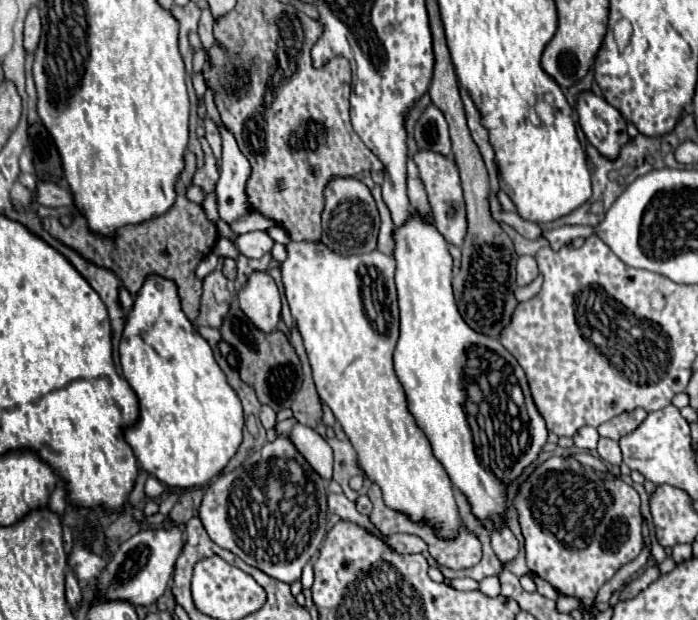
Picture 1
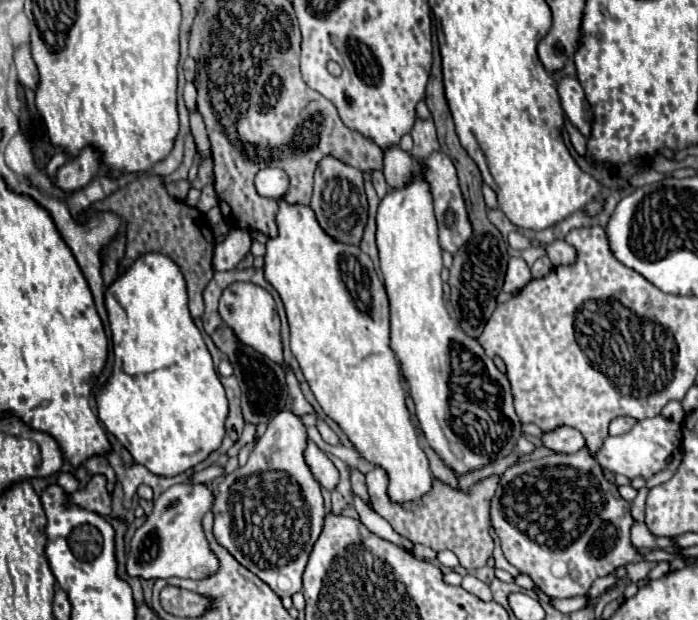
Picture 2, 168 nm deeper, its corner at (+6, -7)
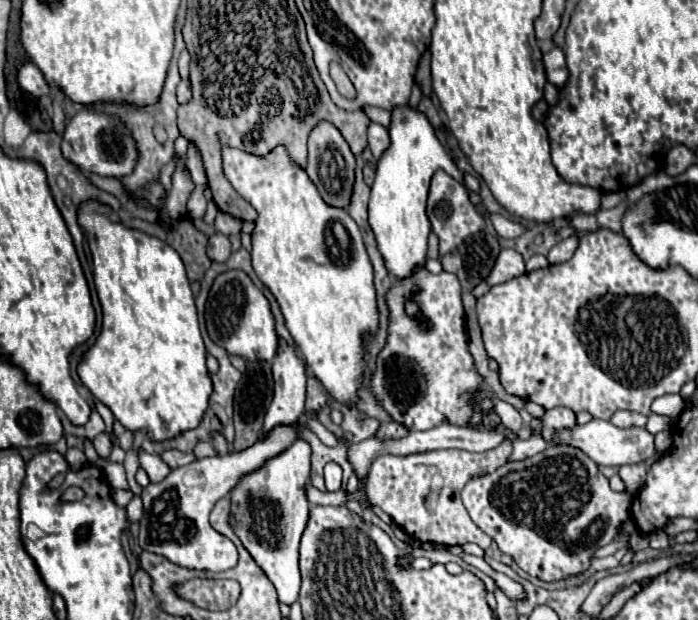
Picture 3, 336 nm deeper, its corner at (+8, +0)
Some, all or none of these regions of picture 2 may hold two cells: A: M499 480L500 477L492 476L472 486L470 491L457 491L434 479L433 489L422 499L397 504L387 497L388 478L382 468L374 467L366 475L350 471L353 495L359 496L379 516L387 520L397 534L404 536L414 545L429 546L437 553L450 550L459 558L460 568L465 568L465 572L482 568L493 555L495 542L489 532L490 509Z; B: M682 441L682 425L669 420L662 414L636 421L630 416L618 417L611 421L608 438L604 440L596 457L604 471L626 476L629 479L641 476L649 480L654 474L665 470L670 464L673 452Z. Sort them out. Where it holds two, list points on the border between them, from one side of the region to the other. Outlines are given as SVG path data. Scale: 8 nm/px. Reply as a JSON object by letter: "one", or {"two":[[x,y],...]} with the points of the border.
{"A":{"two":[[366,475],[365,489],[370,504]]},"B":{"two":[[636,421],[624,433],[608,436]]}}

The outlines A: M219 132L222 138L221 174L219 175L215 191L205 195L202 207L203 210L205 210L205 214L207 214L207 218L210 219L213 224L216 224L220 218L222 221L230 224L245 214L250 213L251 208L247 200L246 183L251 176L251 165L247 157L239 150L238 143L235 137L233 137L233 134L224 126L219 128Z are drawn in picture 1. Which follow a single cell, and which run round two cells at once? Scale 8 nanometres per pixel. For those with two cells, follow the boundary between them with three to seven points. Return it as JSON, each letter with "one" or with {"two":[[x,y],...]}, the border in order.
{"A":{"two":[[215,190],[217,211],[220,217]]}}

